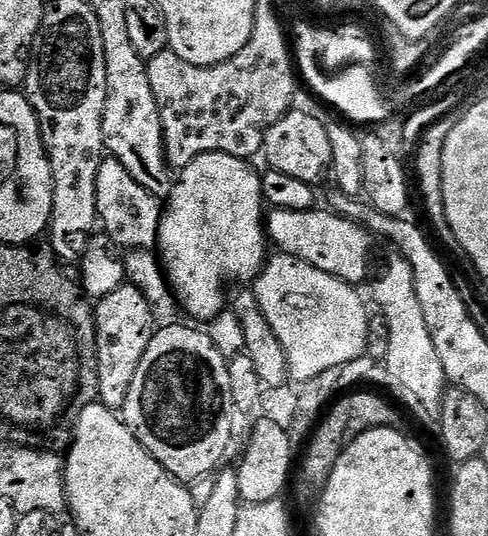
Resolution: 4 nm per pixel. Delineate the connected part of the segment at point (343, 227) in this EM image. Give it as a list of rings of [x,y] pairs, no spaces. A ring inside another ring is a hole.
[[[301,209],[293,211],[271,210],[268,215],[268,239],[273,246],[275,243],[279,247],[277,250],[281,254],[291,255],[300,261],[311,263],[316,269],[320,269],[329,275],[335,275],[345,283],[362,285],[362,282],[366,279],[366,239],[368,240],[368,232],[365,228],[359,227],[357,223],[352,222],[352,220],[335,214],[329,209],[322,209],[322,211],[301,211]]]

